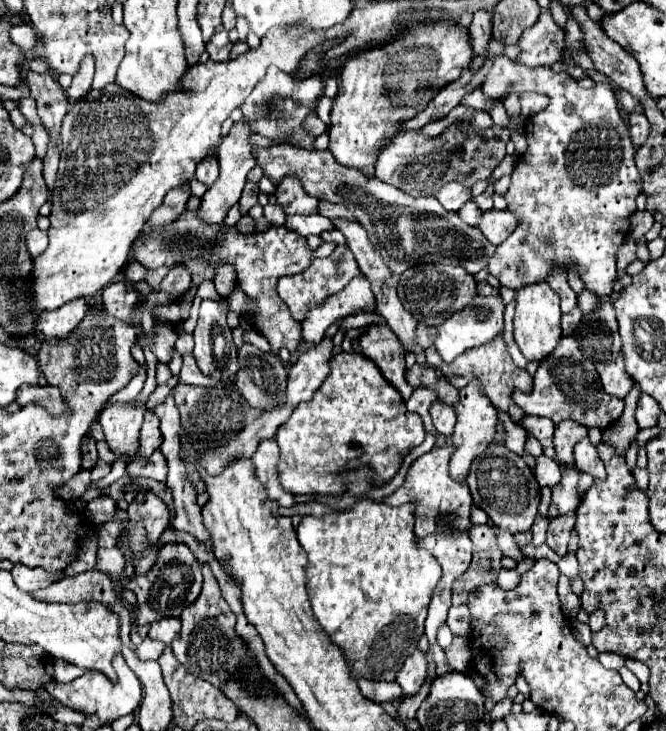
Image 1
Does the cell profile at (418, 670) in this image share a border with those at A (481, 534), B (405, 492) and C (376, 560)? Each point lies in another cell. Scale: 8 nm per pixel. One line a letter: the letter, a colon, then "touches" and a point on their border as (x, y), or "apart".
A: apart
B: apart
C: touches (403, 664)

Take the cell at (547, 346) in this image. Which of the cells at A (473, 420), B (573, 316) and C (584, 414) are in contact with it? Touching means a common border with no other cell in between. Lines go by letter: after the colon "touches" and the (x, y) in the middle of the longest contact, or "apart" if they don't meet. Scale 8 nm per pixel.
A: apart
B: touches (561, 324)
C: touches (551, 352)

